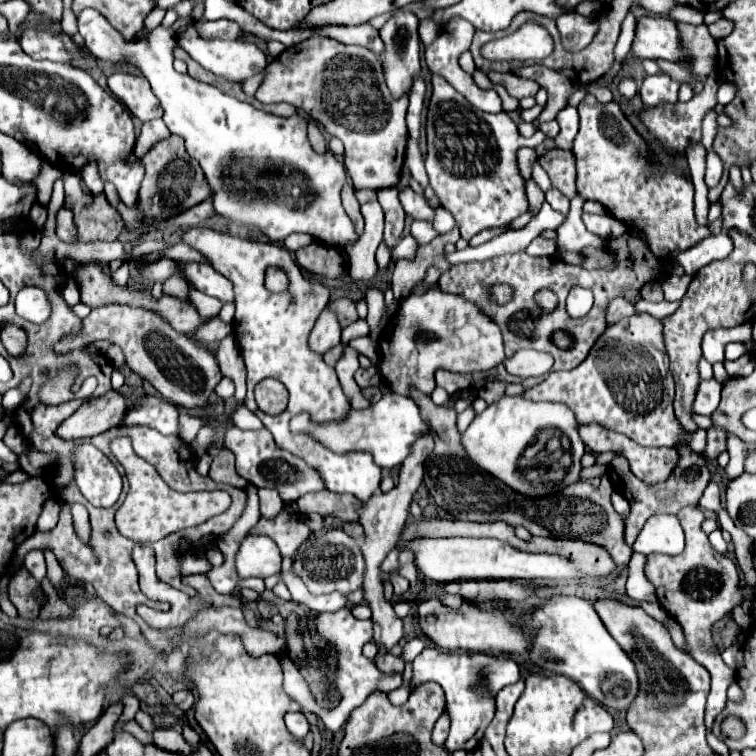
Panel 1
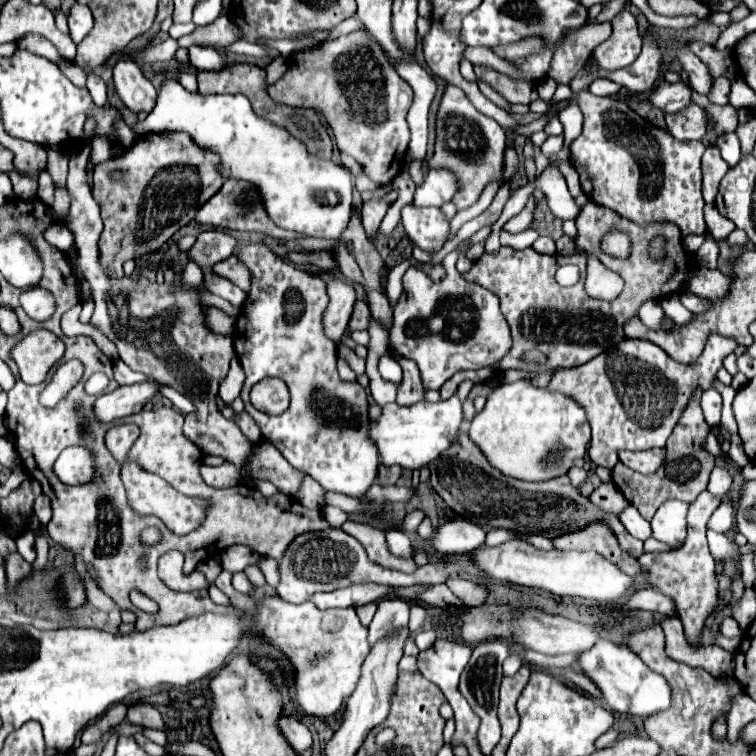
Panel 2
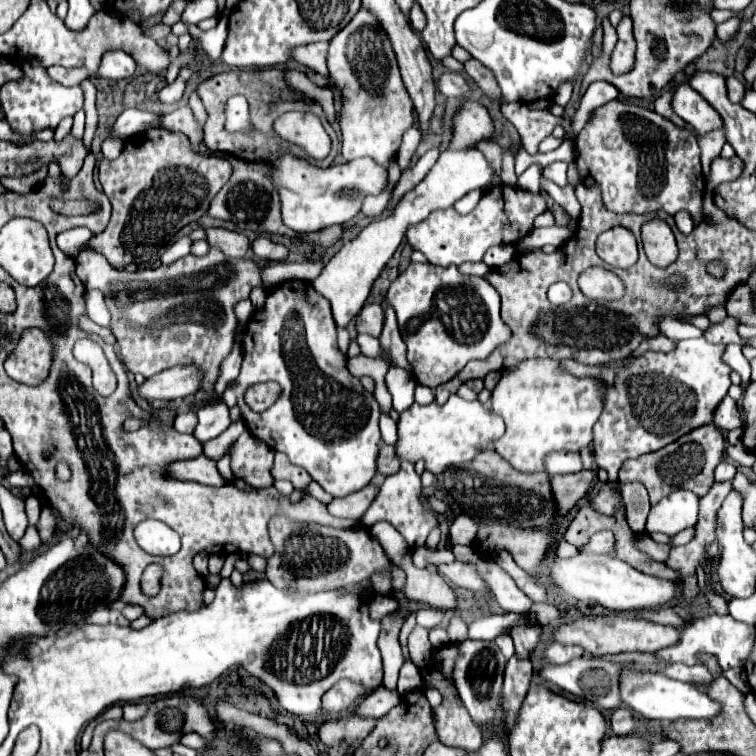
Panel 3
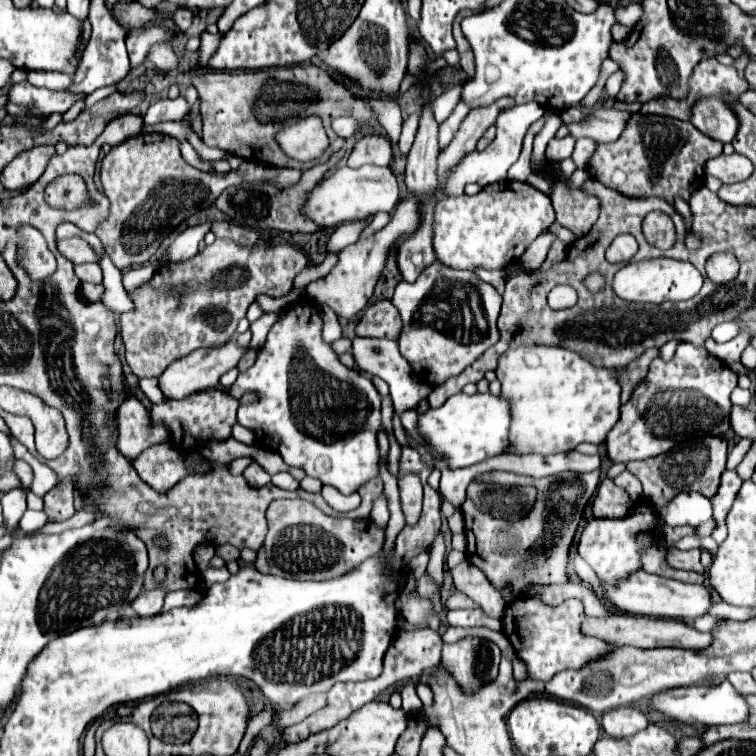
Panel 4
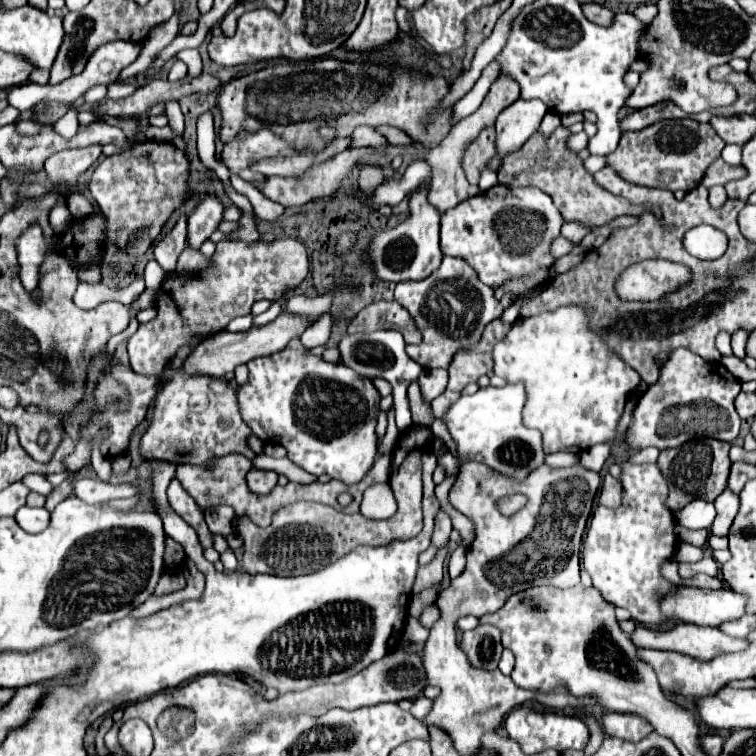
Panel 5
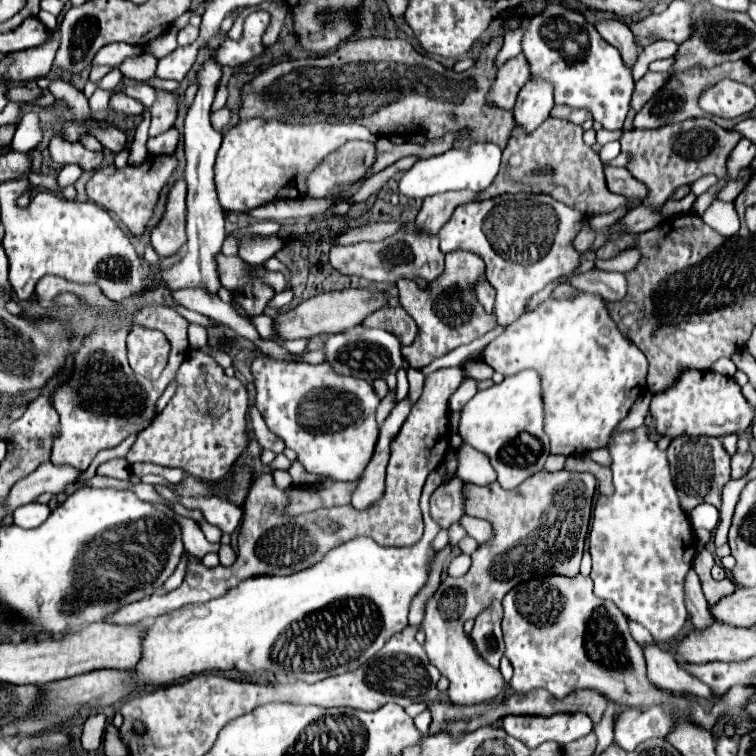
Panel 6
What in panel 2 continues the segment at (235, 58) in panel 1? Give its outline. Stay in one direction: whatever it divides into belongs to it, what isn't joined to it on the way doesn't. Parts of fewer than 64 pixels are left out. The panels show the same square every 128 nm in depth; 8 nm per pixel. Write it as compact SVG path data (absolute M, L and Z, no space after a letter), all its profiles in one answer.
M190 46L190 64L202 72L202 70L220 70L222 66L228 64L228 58L218 54L218 50L208 48L208 46Z

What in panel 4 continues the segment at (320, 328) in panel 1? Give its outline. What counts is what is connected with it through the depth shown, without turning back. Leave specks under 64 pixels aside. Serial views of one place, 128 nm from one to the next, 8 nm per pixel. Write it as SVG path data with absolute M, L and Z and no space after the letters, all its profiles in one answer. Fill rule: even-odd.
M536 100L528 102L528 104L516 104L504 112L500 112L498 120L496 120L496 138L490 142L490 146L484 152L472 152L468 154L448 176L448 180L444 182L444 192L448 196L460 196L464 194L464 186L470 182L480 184L482 188L500 180L506 180L506 172L508 168L518 160L520 152L522 152L522 140L528 132L528 128L540 120L544 116L544 108L540 108L540 104L536 104ZM406 194L406 198L396 206L396 212L392 214L390 222L380 232L376 232L374 236L370 236L366 240L358 240L358 242L346 246L340 252L340 260L332 268L332 272L328 276L324 276L324 278L318 278L318 280L310 282L306 286L308 296L314 298L318 304L330 306L338 316L352 318L354 314L364 310L364 306L368 304L368 300L370 300L370 296L374 292L374 286L378 282L378 276L380 276L380 272L384 268L388 248L400 236L408 236L410 232L414 232L418 228L418 224L420 224L420 212L418 212L416 200L414 200L414 196Z

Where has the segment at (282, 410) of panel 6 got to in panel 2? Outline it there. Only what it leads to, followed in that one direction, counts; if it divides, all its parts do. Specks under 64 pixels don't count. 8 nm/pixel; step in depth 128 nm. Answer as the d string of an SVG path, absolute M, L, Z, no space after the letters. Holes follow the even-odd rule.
M250 244L250 246L240 248L238 258L250 268L250 272L252 272L252 276L254 276L254 278L252 278L252 290L248 292L248 300L246 300L246 304L242 306L240 314L238 314L238 320L236 320L236 326L234 326L234 334L232 334L236 356L238 356L238 360L240 360L242 368L244 368L244 374L246 374L246 382L244 382L244 388L242 388L242 394L240 394L244 406L246 406L246 412L254 418L254 422L258 424L262 436L264 436L268 442L272 442L272 444L280 450L280 454L282 454L296 470L300 470L300 472L304 472L304 474L310 474L324 490L340 492L340 494L346 494L346 496L362 496L362 494L372 486L372 482L374 482L374 478L376 478L376 472L378 472L378 448L376 448L376 444L372 444L372 440L370 440L370 436L368 436L368 426L372 426L372 420L370 420L370 416L368 416L368 396L366 396L366 390L364 390L358 382L346 382L346 380L342 380L342 378L338 376L338 372L336 372L336 342L332 342L332 340L328 340L328 336L324 336L322 318L324 318L324 312L326 312L326 308L328 308L326 282L324 282L320 276L308 274L308 272L300 270L298 266L292 266L288 260L274 256L264 244ZM270 376L282 378L282 380L286 382L286 386L290 388L290 406L288 406L288 410L282 412L280 416L268 416L268 414L256 410L256 408L250 404L250 400L248 400L248 392L250 392L250 388L258 382L258 378L270 378Z

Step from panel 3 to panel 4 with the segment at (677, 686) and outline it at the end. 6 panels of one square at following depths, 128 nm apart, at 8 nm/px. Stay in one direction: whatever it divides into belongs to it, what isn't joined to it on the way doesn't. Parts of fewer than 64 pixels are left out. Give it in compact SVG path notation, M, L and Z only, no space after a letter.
M724 680L718 686L684 686L660 692L652 698L652 706L686 724L704 724L704 726L738 724L748 720L750 716L750 706L746 702L746 696L736 692L736 688L728 680Z

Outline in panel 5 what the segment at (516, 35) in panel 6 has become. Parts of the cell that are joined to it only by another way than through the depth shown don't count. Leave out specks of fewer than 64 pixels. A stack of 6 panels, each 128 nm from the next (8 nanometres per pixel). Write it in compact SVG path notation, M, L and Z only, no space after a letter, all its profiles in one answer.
M494 60L494 62L490 62L490 64L482 70L482 76L480 76L478 82L474 84L474 88L472 88L464 98L460 98L460 100L456 102L456 106L454 106L454 120L462 120L464 116L472 114L472 112L482 104L482 100L484 100L484 96L488 94L492 82L498 78L496 72L500 72L500 64L496 64L496 60Z

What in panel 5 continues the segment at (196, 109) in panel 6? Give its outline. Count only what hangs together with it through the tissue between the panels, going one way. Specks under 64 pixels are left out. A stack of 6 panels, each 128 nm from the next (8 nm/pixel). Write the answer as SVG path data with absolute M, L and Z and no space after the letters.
M206 192L204 198L196 204L196 208L188 216L188 246L190 248L200 248L202 242L206 242L218 228L224 216L224 206L222 202Z

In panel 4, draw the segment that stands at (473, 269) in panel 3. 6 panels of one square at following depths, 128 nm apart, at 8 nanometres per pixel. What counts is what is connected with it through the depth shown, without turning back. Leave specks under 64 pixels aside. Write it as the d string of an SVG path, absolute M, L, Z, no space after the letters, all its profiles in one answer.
M478 268L474 272L476 272L476 276L480 280L492 284L500 294L504 292L504 286L506 286L506 274L504 274L504 270L482 270L482 268Z

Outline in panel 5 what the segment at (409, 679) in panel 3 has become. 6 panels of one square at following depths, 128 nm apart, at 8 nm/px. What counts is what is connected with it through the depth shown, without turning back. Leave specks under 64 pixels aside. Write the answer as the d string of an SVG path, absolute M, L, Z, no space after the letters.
M416 698L416 700L412 700L414 702L414 706L412 706L412 716L414 718L418 718L418 720L424 720L426 716L428 716L428 712L432 710L432 700L430 698Z

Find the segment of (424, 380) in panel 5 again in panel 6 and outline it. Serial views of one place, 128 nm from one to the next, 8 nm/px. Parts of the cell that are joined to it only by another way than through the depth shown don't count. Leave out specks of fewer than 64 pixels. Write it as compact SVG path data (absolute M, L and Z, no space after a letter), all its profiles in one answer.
M442 368L442 370L426 376L422 396L412 406L410 416L406 418L404 426L400 428L400 432L392 440L392 456L390 456L390 462L388 462L386 492L380 498L380 502L372 504L366 510L356 510L356 508L352 508L348 504L348 506L338 506L338 508L332 508L332 510L322 510L322 512L312 512L312 514L302 514L302 516L294 516L292 518L292 516L288 516L284 512L286 506L288 506L286 492L274 488L274 482L272 482L270 474L262 474L254 482L250 494L246 498L244 520L242 520L240 534L238 534L238 558L236 558L236 562L232 566L206 568L206 566L202 566L202 562L198 558L190 556L190 566L188 566L186 578L184 578L184 582L176 590L166 592L166 594L152 594L152 596L146 596L144 600L132 602L132 604L120 608L118 612L114 612L108 620L114 622L114 624L138 624L140 620L152 620L156 616L168 614L168 612L172 612L176 608L182 608L186 604L200 604L200 602L208 602L208 600L220 598L220 596L224 596L224 592L228 592L228 588L234 588L236 584L240 584L242 580L246 580L250 576L260 576L260 574L280 574L280 576L286 576L286 574L292 574L292 570L296 572L296 570L302 570L306 566L312 566L312 564L320 562L324 558L324 552L328 552L330 548L340 546L342 542L348 542L348 540L352 540L356 536L372 536L380 546L412 546L412 544L416 544L424 532L424 522L422 512L420 512L420 492L422 492L424 480L428 478L430 472L434 472L442 464L442 460L446 456L446 450L450 446L448 400L456 392L456 388L462 384L462 380L464 380L462 368Z

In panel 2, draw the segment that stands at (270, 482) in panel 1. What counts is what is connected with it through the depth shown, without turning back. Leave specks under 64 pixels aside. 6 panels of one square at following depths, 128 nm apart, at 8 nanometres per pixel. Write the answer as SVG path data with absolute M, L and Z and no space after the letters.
M262 440L262 446L258 446L258 450L254 452L252 462L248 466L248 474L262 480L270 480L278 490L288 496L294 496L302 482L302 474L294 470L268 440Z

